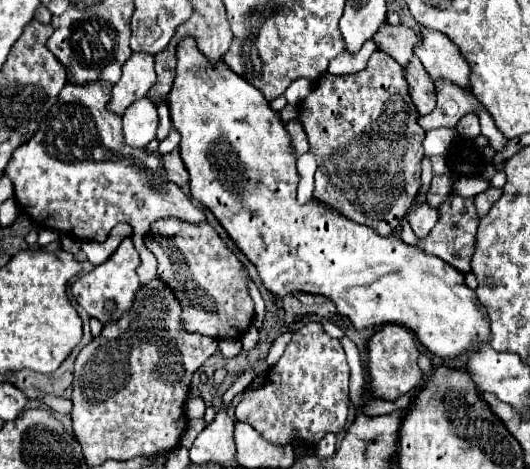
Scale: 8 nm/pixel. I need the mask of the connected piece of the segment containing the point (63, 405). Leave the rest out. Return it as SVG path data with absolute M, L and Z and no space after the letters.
M45 396L45 404L47 404L49 410L55 412L55 414L69 414L69 412L71 412L71 400L65 400L65 398Z

